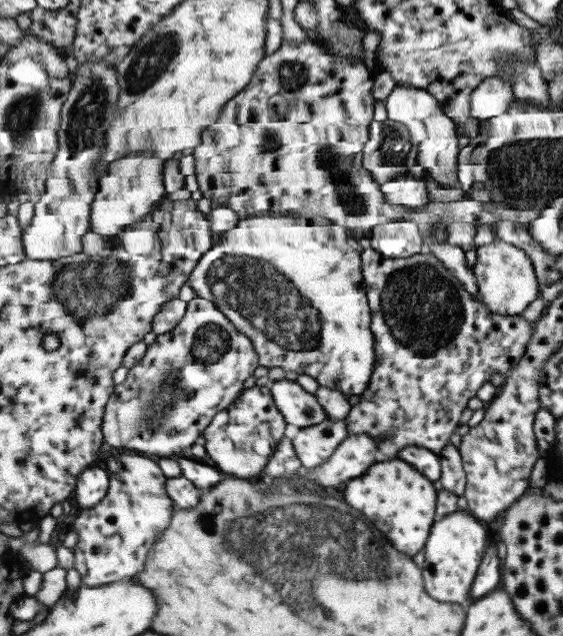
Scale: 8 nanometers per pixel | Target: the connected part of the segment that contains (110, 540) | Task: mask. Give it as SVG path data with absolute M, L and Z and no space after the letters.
M129 451L128 454L113 452L118 457L122 470L111 475L108 494L104 500L91 509L81 509L74 521L74 530L78 535L78 543L72 548L76 559L75 569L82 576L83 584L96 588L111 585L113 582L128 581L147 569L149 554L155 550L162 533L170 527L175 516L175 500L168 494L169 478L159 466L156 459L146 455L138 455Z

